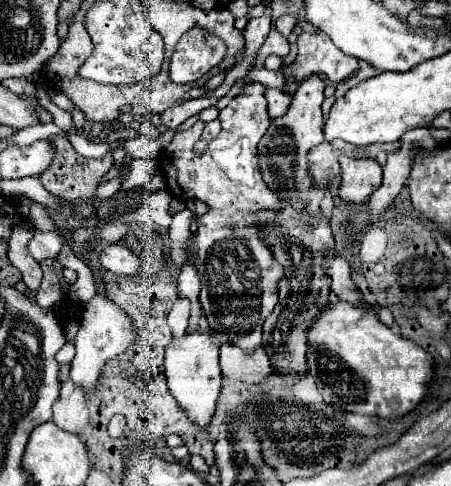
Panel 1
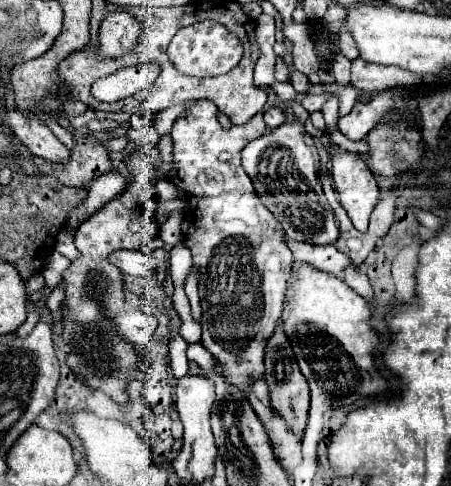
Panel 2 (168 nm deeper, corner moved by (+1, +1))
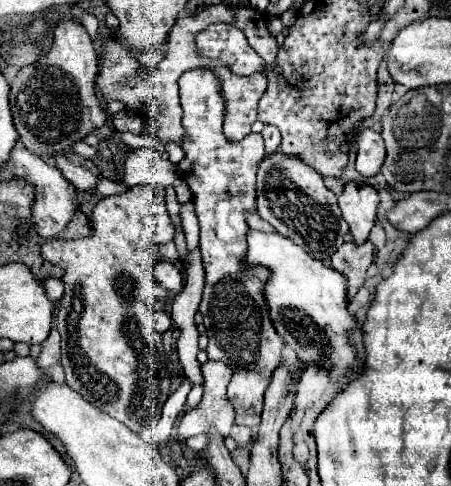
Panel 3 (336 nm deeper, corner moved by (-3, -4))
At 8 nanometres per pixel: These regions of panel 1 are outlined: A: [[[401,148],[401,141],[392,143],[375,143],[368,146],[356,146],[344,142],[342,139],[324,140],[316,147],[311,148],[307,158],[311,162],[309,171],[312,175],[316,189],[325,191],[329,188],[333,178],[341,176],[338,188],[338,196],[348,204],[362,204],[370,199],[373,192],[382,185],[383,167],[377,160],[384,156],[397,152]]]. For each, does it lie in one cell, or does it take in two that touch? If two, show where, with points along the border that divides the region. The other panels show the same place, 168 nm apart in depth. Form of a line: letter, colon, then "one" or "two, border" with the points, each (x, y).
A: two, border (376, 161), (370, 158), (350, 157), (343, 154), (338, 159), (340, 175)

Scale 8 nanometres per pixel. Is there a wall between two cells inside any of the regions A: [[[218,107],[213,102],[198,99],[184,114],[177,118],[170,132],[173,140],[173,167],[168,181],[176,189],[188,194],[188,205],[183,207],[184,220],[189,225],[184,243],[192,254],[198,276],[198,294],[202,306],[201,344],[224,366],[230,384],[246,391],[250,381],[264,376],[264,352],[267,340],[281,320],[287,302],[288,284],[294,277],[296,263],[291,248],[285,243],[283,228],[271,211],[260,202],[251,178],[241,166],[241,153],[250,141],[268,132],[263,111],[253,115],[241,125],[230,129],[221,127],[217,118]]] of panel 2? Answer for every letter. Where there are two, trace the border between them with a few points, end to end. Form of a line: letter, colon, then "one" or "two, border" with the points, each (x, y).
A: one

